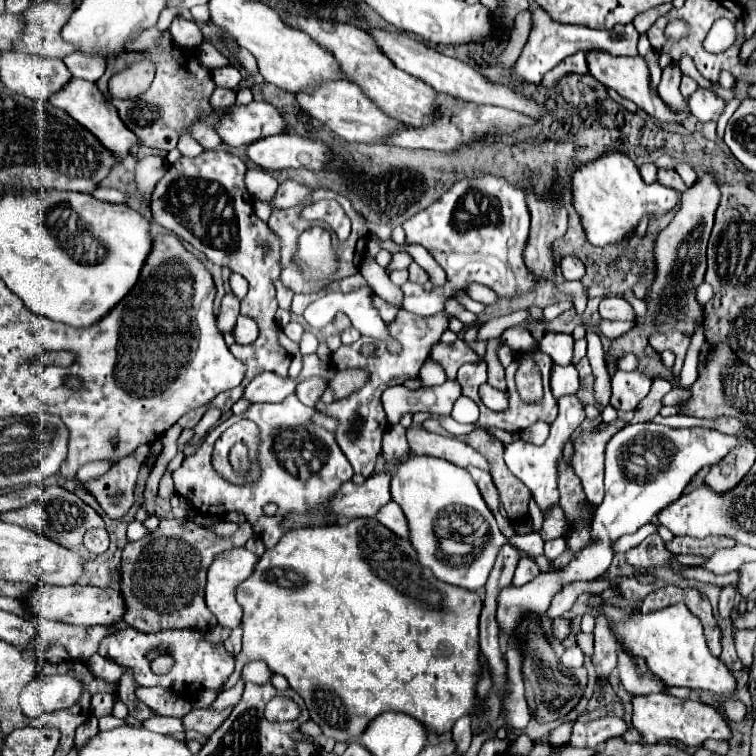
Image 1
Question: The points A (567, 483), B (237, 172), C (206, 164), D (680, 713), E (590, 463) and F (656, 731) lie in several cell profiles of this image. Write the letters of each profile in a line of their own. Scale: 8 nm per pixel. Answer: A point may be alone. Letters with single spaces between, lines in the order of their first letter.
A
B C
D F
E

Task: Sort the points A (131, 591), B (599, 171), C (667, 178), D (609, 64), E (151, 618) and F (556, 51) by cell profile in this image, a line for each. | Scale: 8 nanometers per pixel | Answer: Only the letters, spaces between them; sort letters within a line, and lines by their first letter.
A E
B
C
D
F

